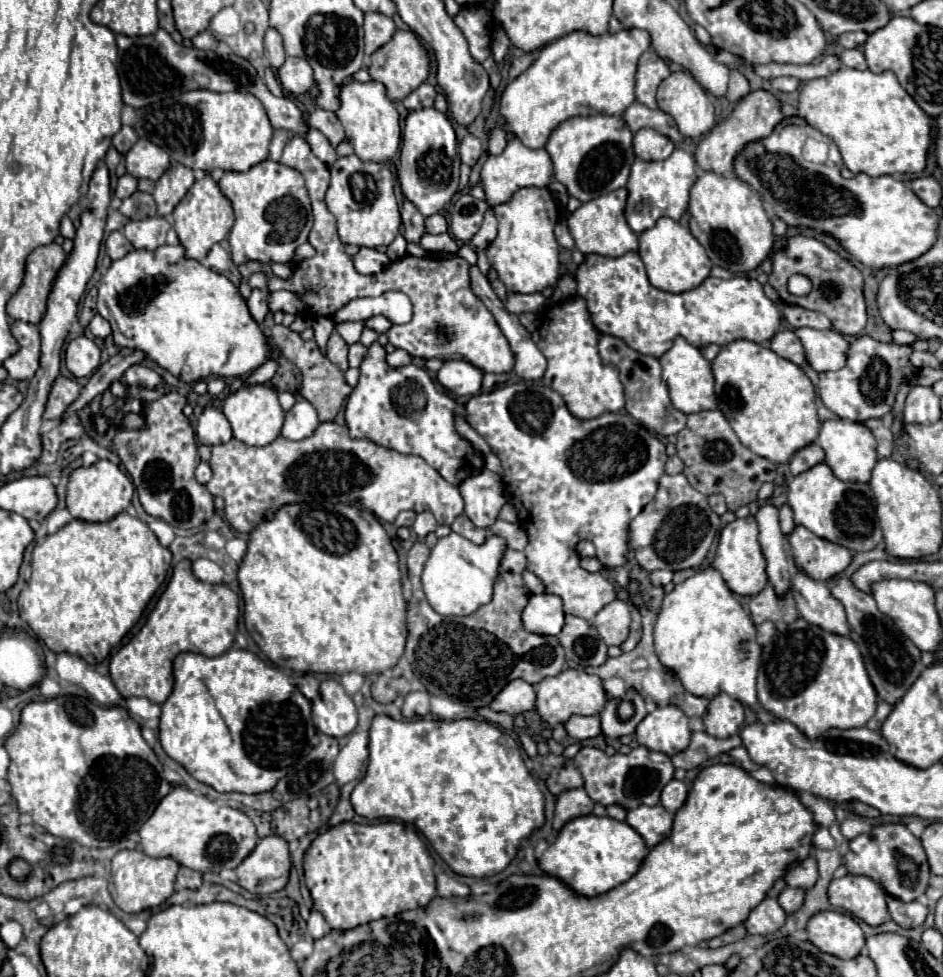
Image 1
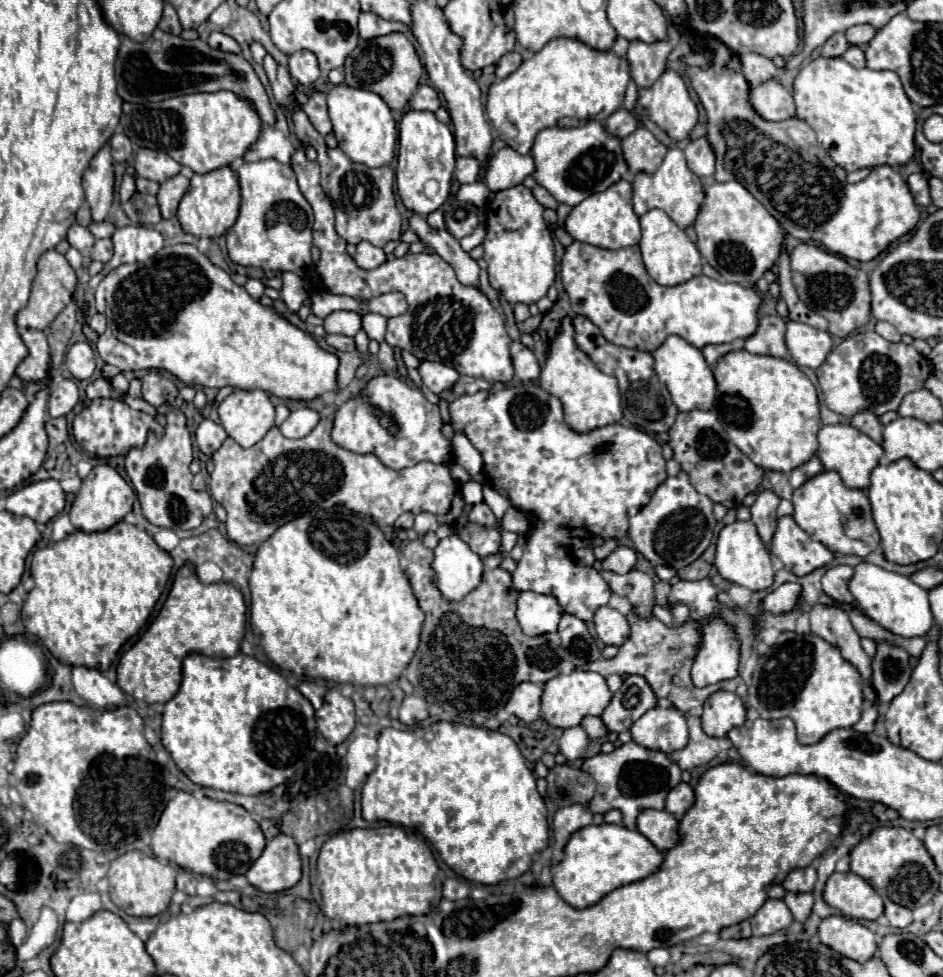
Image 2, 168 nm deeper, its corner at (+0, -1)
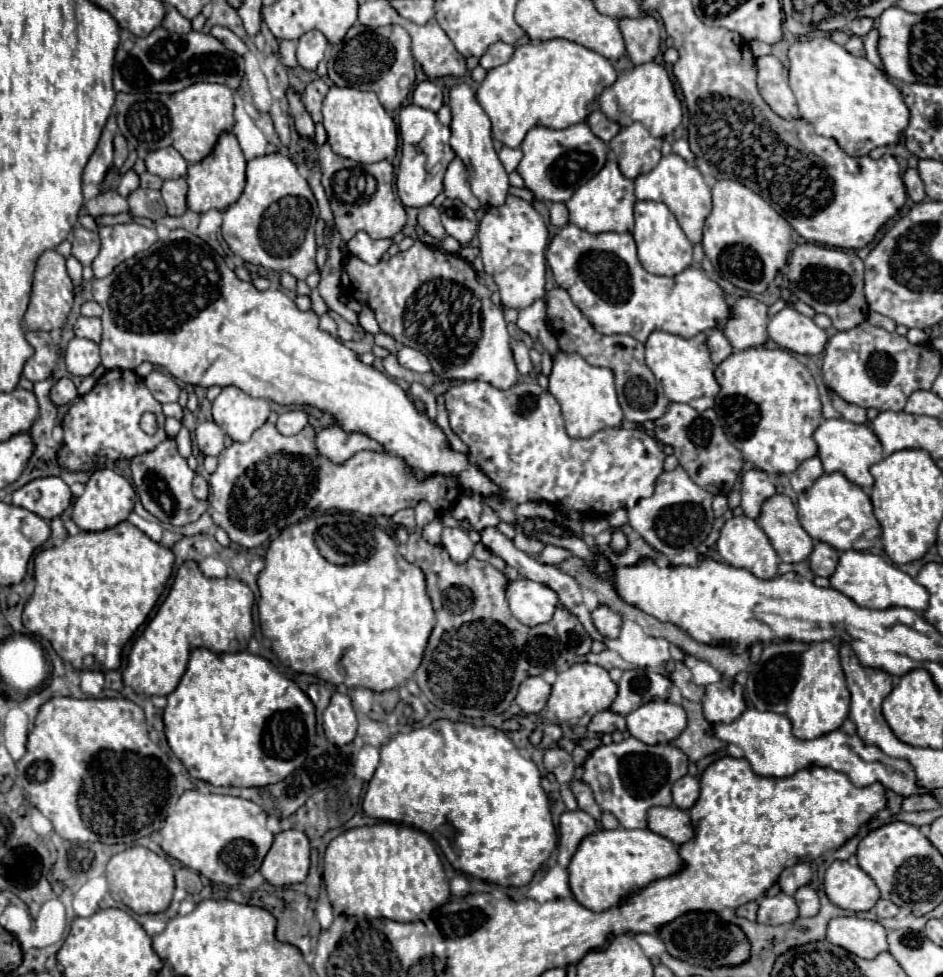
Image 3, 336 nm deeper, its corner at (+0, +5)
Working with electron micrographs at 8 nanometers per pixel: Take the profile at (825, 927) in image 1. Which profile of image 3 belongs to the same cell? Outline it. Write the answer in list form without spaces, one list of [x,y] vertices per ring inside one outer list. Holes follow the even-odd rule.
[[[838,916],[828,922],[828,942],[846,948],[858,958],[874,958],[888,950],[886,928],[874,920]]]

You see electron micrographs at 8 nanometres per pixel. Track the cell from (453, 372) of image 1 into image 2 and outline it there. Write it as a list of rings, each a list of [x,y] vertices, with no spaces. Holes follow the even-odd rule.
[[[428,360],[420,362],[418,374],[420,374],[422,382],[434,394],[442,394],[442,392],[450,390],[450,384],[454,384],[458,380],[458,372],[454,372],[454,368],[450,368],[446,364],[438,364],[438,362],[428,362]]]

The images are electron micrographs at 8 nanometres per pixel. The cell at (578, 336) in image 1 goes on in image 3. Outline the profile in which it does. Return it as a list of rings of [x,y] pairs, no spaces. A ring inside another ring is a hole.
[[[558,350],[552,362],[552,372],[548,376],[548,390],[560,402],[562,416],[566,422],[566,432],[572,438],[590,438],[594,432],[620,426],[622,408],[614,390],[614,374],[608,368],[590,366],[580,354],[570,354]]]

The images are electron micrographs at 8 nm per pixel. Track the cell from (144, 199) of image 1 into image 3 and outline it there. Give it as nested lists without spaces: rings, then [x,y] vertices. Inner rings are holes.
[[[144,188],[134,190],[128,196],[128,204],[130,204],[130,214],[138,218],[160,220],[162,216],[166,216],[166,206],[160,198],[160,192],[154,190],[144,190]]]

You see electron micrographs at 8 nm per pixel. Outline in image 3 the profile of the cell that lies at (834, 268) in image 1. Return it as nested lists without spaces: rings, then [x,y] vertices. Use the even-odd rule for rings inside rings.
[[[802,244],[790,256],[790,284],[798,300],[826,314],[836,330],[850,330],[868,318],[868,302],[864,296],[864,262],[854,254],[838,248],[822,248],[816,244]]]

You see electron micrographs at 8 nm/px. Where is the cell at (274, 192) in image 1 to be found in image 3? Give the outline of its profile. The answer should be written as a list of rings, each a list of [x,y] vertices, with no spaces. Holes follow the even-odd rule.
[[[280,152],[266,154],[252,158],[246,166],[246,188],[238,202],[224,210],[224,224],[222,224],[222,238],[230,246],[230,250],[240,256],[244,262],[260,264],[264,268],[276,272],[288,272],[298,280],[304,280],[308,274],[316,272],[316,240],[314,240],[314,226],[318,222],[318,206],[316,198],[308,186],[308,182],[298,174],[296,164],[282,156]]]

